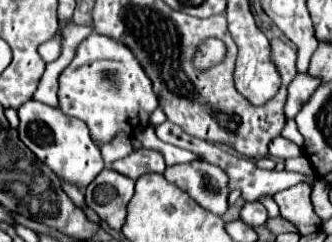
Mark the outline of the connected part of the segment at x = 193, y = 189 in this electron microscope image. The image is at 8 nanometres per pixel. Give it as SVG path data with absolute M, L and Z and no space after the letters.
M195 160L189 164L175 164L167 166L165 178L179 186L183 192L187 192L201 208L223 216L229 208L227 196L229 196L229 186L227 186L227 176L221 168L215 164Z

